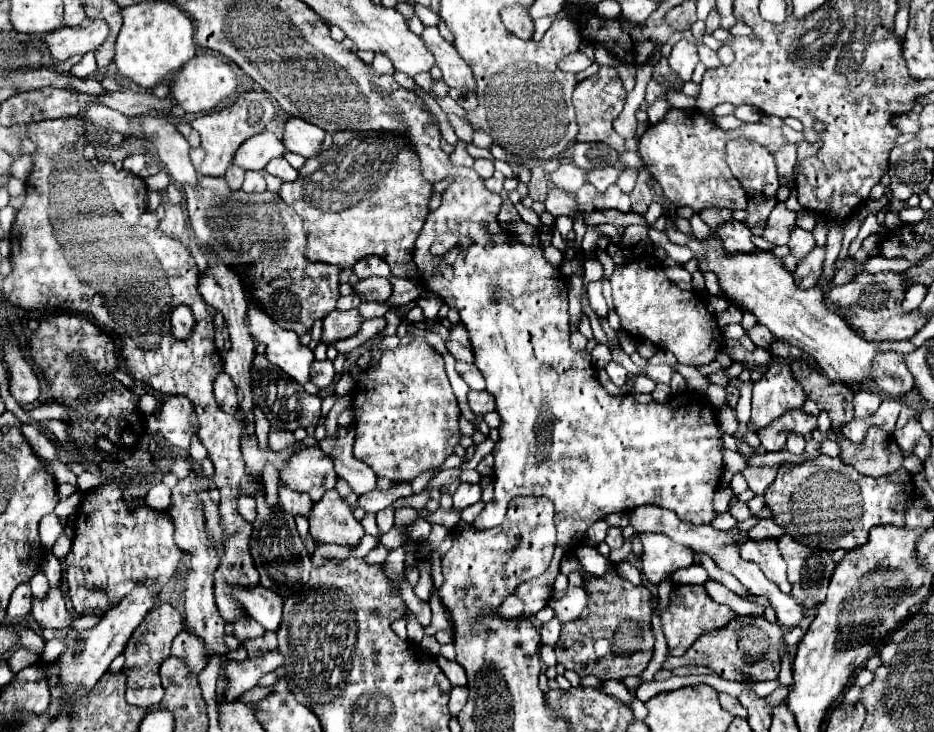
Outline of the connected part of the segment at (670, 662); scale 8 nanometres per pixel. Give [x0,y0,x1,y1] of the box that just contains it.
[663,616,783,682]

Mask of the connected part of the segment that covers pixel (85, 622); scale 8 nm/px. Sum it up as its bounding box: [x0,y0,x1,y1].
[31,586,103,630]

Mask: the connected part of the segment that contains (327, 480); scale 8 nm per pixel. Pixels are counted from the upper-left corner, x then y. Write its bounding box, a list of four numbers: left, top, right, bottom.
[281,446,337,502]

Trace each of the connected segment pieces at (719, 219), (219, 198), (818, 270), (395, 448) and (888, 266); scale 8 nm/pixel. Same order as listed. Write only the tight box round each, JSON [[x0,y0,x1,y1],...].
[[699,208,733,232],[185,176,341,336],[793,246,825,288],[353,336,459,482],[864,255,909,274]]

